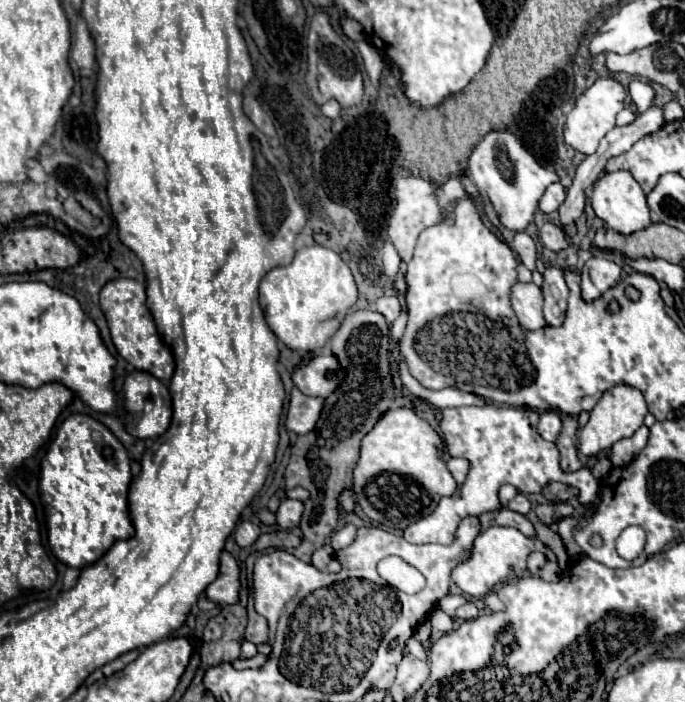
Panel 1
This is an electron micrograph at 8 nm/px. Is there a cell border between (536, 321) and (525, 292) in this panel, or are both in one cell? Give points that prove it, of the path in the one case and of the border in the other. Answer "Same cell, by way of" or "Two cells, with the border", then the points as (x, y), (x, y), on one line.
Same cell, by way of (525, 307)

